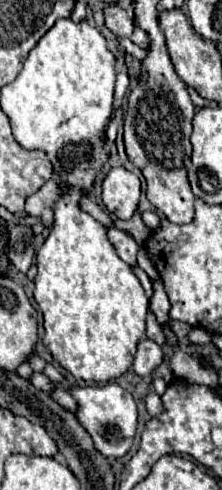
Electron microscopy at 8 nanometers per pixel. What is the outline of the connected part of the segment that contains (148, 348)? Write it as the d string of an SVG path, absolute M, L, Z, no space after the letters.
M142 340L138 342L138 352L134 356L134 372L138 376L150 376L152 370L162 362L162 350L156 342L152 340Z

